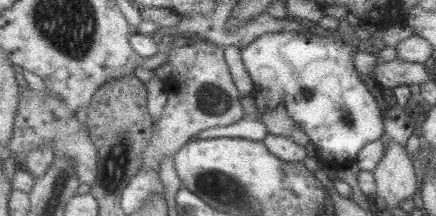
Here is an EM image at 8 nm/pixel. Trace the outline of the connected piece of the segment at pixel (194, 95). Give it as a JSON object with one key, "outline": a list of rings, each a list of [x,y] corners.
{"outline":[[[194,39],[192,44],[171,48],[168,61],[172,64],[172,73],[164,80],[164,92],[168,93],[165,108],[154,127],[150,143],[143,153],[143,166],[140,169],[160,169],[164,156],[174,155],[199,132],[235,124],[247,117],[241,104],[242,96],[238,92],[224,49],[208,40]]]}

